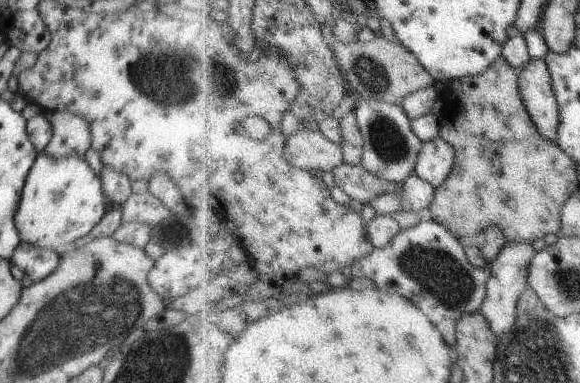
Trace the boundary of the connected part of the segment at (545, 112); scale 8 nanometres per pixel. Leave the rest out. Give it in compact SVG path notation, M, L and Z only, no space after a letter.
M534 59L520 73L524 101L540 133L550 141L558 141L562 113L547 59Z

